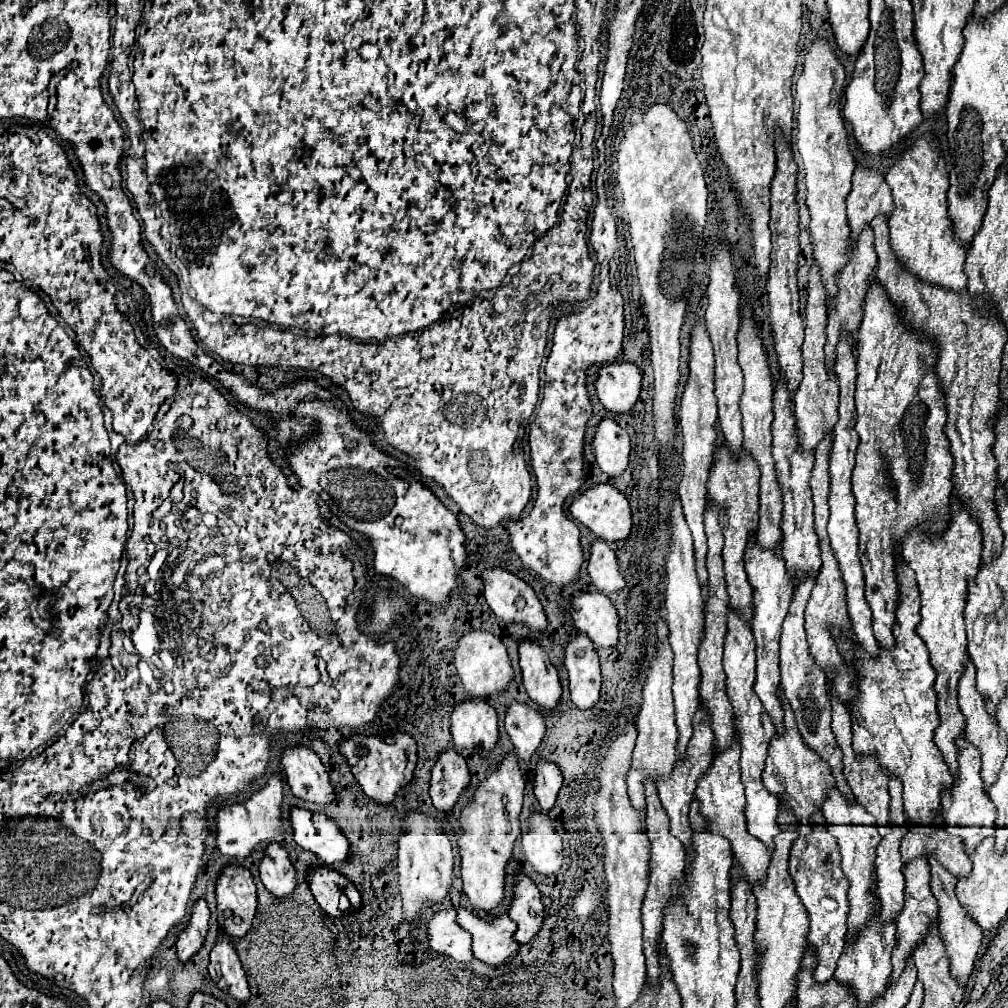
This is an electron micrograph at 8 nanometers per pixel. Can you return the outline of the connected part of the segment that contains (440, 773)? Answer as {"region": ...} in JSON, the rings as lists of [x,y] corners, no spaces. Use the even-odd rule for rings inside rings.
{"region":[[[453,749],[441,751],[429,781],[429,795],[435,809],[451,813],[461,791],[469,785],[469,771],[463,755]]]}

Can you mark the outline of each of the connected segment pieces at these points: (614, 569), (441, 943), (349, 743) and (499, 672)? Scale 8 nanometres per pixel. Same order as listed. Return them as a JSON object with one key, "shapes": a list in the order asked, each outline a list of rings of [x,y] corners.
{"shapes":[[[[595,539],[591,543],[591,555],[589,555],[589,565],[587,573],[591,577],[591,583],[603,593],[617,591],[625,585],[619,567],[617,567],[617,557],[609,549],[609,545],[603,539]]],[[[441,909],[433,913],[427,923],[429,947],[437,953],[453,957],[459,963],[469,963],[473,959],[471,935],[459,927],[455,917],[455,909]]],[[[361,733],[345,737],[337,745],[339,745],[339,753],[347,759],[351,773],[359,781],[365,795],[383,805],[391,803],[397,797],[397,791],[403,785],[409,785],[413,779],[413,771],[417,763],[417,747],[415,747],[415,739],[407,733],[397,733],[393,745],[383,743],[375,735],[361,735]]],[[[469,631],[459,639],[455,649],[455,667],[465,691],[471,697],[485,699],[493,693],[503,691],[513,679],[513,667],[511,667],[505,645],[489,631]]]]}

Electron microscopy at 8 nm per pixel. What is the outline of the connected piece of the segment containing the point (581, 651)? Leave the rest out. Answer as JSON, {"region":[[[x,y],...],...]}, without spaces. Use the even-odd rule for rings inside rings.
{"region":[[[577,635],[565,647],[565,667],[569,671],[573,705],[577,709],[593,707],[601,693],[601,671],[595,645],[587,635]]]}

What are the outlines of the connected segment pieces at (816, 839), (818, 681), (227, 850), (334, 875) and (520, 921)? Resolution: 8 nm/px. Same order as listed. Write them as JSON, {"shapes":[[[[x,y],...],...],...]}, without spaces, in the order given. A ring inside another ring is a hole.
{"shapes":[[[[811,825],[811,829],[815,829],[815,833],[799,835],[793,841],[793,847],[789,853],[789,873],[793,877],[795,891],[801,897],[811,921],[807,943],[817,951],[819,963],[815,969],[815,981],[825,983],[833,977],[837,959],[845,947],[849,885],[839,865],[839,847],[835,845],[835,837],[831,837],[825,825]]],[[[807,577],[807,581],[799,581],[799,585],[795,587],[793,593],[793,601],[789,605],[789,613],[785,617],[783,623],[783,633],[781,633],[781,687],[785,691],[785,697],[789,699],[793,711],[795,711],[795,719],[797,719],[797,727],[803,735],[803,741],[815,749],[821,759],[829,761],[831,759],[831,749],[839,749],[835,735],[831,731],[831,703],[829,703],[829,695],[827,695],[827,675],[823,675],[823,669],[819,669],[815,665],[815,661],[811,661],[811,653],[809,653],[809,645],[805,639],[805,619],[803,619],[803,611],[807,605],[807,599],[811,595],[811,589],[815,585],[813,577]]],[[[271,777],[257,793],[253,793],[243,803],[223,805],[217,811],[217,849],[227,857],[247,857],[259,841],[281,841],[283,839],[283,825],[281,825],[281,777]]],[[[313,867],[307,873],[307,885],[309,885],[315,901],[331,917],[341,917],[343,913],[353,913],[357,907],[361,907],[361,895],[355,889],[355,885],[349,883],[341,873],[333,871],[333,869]],[[343,895],[349,901],[347,909],[341,909],[341,905],[339,905],[339,899]]],[[[515,873],[513,881],[515,881],[513,901],[507,915],[517,923],[515,941],[529,943],[533,935],[541,929],[543,915],[545,915],[541,893],[525,873]]]]}

